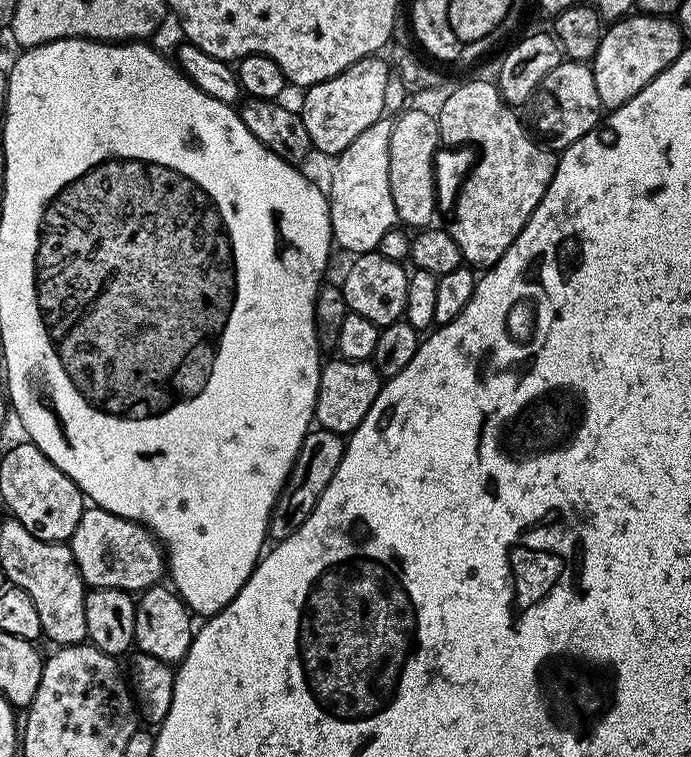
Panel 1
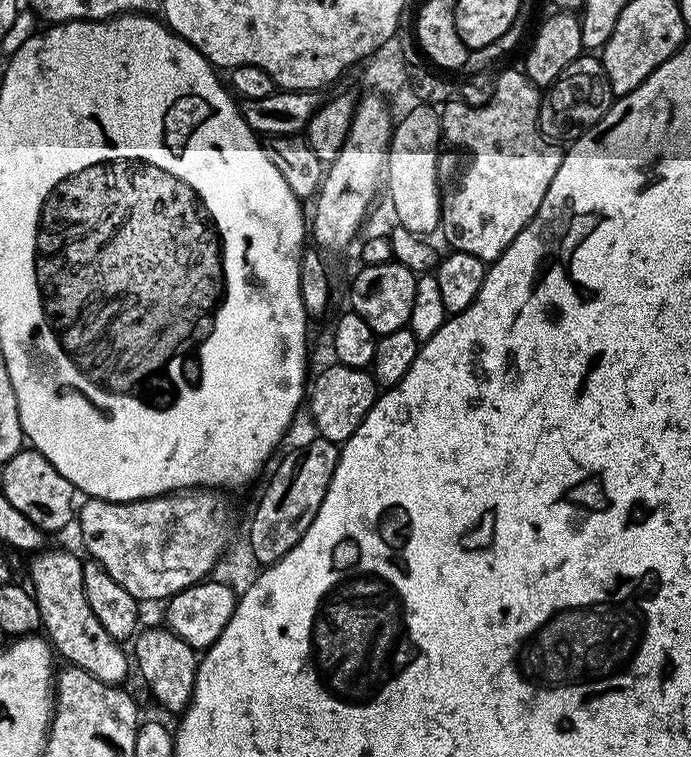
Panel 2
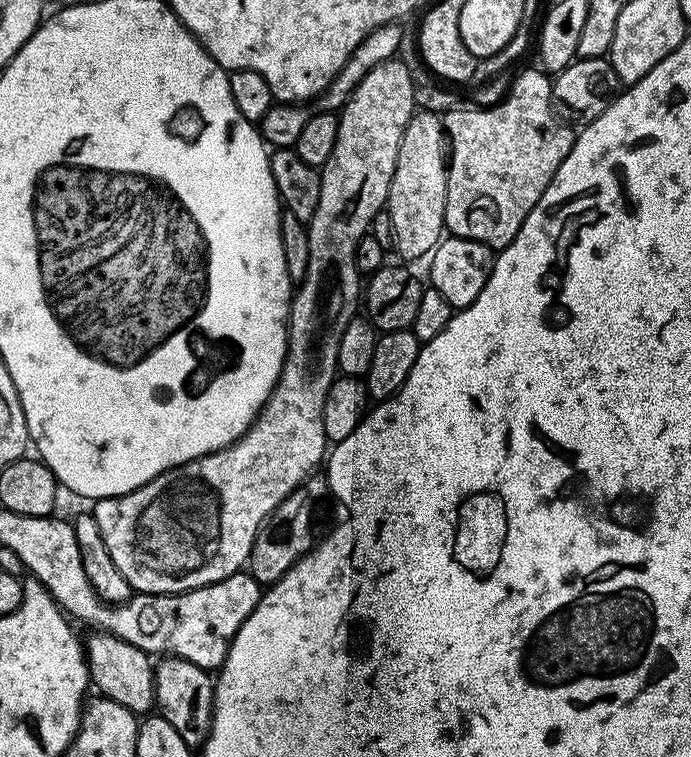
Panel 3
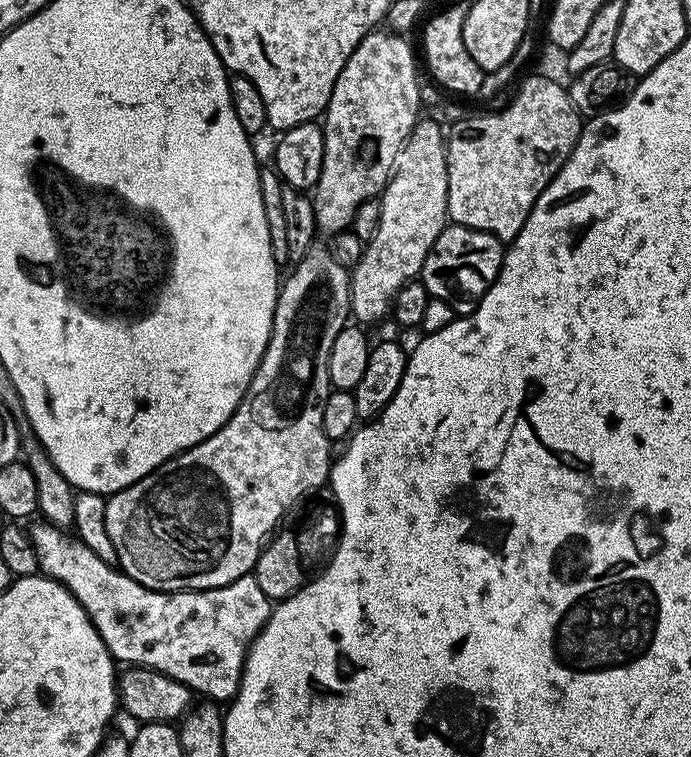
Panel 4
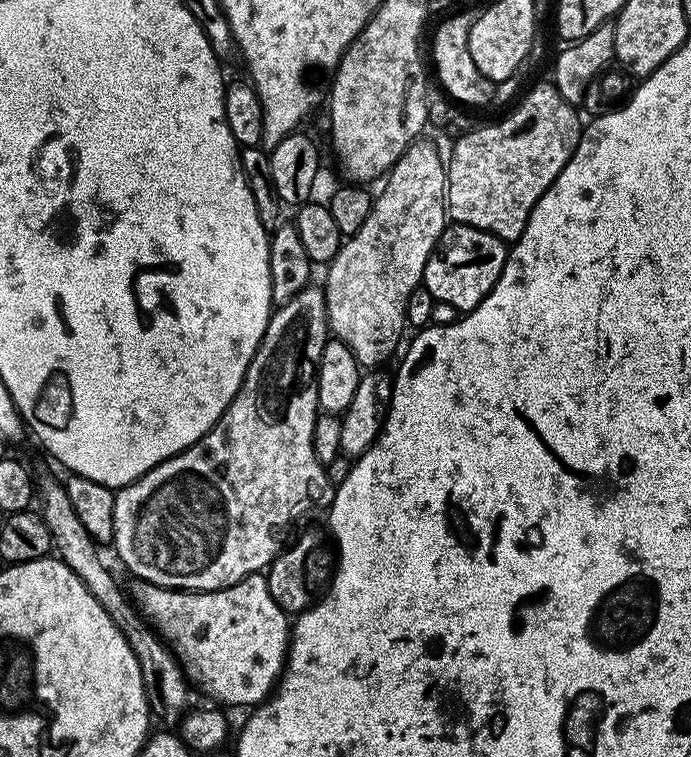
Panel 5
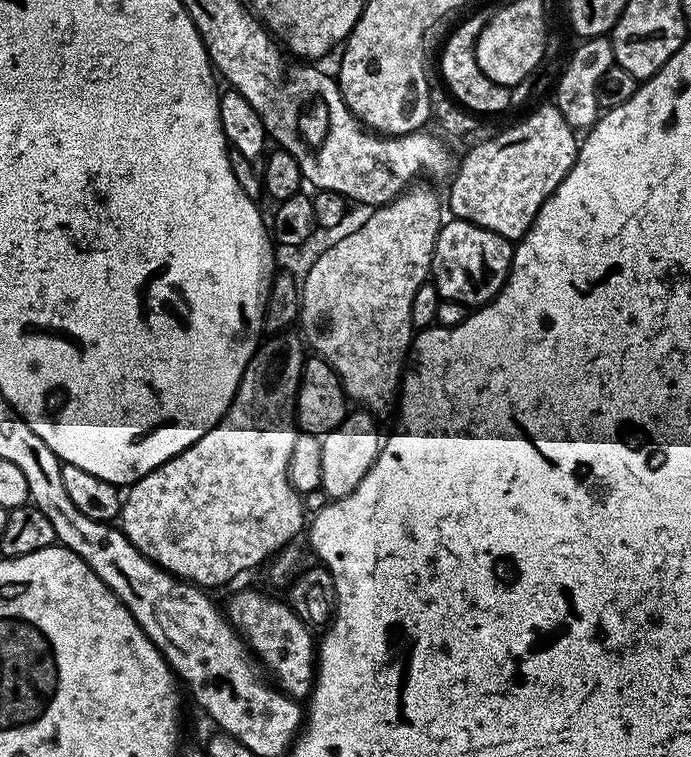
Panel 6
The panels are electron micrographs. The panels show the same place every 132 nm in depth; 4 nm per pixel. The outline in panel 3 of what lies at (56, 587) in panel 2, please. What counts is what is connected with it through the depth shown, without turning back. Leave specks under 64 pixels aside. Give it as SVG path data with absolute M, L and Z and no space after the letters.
M96 630L91 635L92 637L86 640L86 659L88 675L95 691L118 702L118 706L126 706L126 710L131 712L151 713L156 699L153 657L138 646L130 646L130 642L120 640L109 632Z

